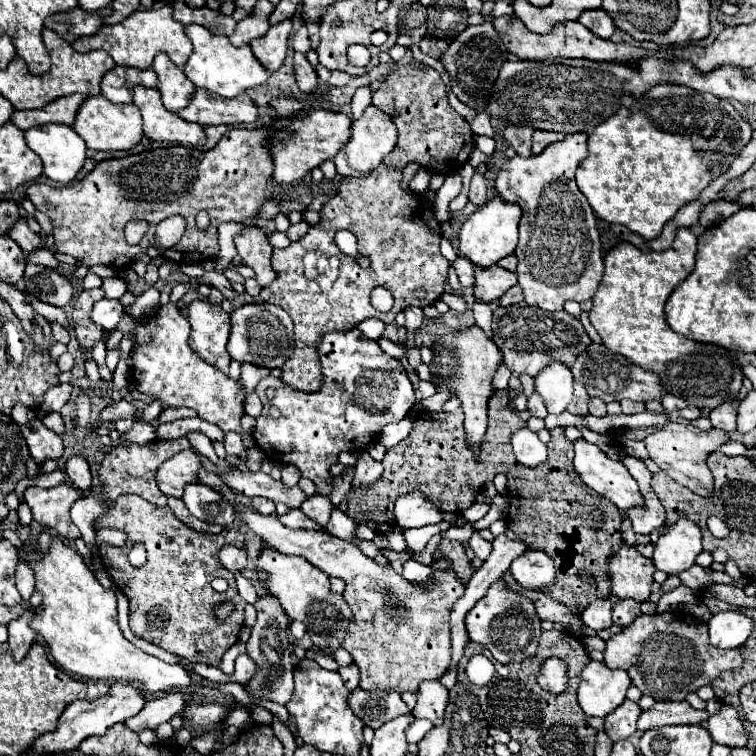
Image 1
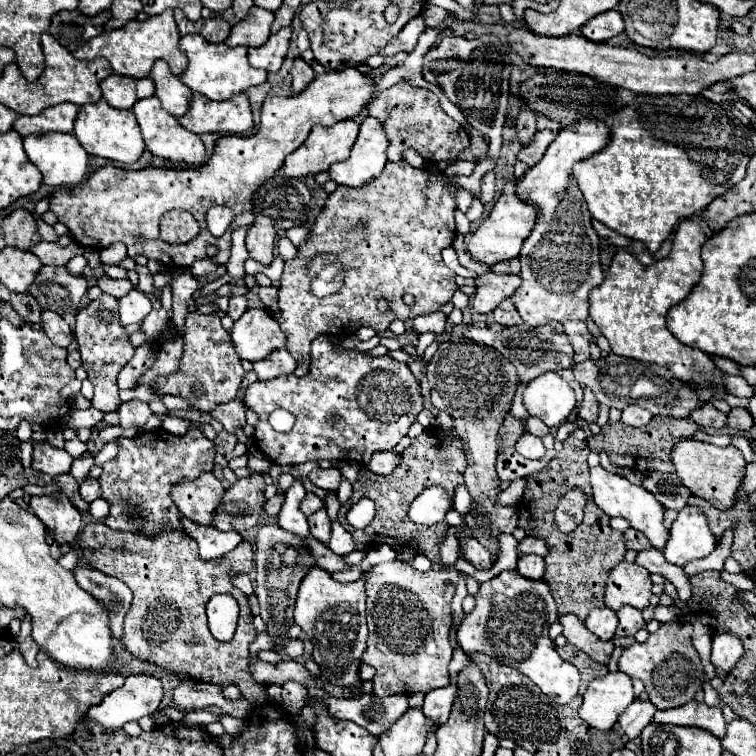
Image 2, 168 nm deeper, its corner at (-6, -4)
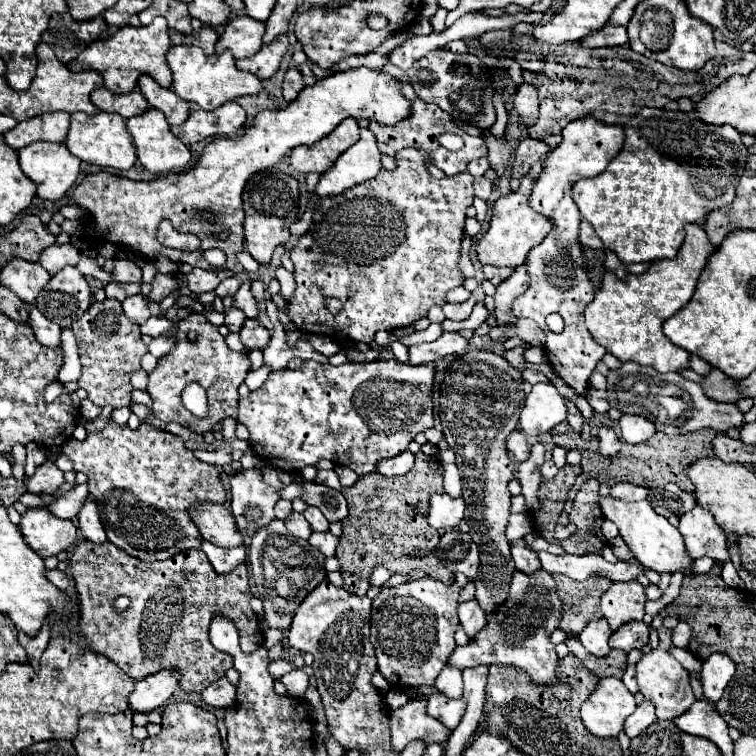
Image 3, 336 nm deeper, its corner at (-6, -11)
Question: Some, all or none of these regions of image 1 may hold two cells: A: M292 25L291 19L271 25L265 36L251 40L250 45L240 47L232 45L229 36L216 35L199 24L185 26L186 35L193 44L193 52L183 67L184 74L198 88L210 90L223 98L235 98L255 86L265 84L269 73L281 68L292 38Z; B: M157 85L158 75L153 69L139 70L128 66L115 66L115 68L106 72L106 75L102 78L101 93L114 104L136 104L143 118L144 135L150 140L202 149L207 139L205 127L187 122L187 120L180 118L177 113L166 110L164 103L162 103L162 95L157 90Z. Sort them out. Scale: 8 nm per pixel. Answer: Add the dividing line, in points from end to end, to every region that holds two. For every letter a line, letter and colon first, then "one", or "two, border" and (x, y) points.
A: two, border (250, 45), (253, 55), (269, 72)
B: two, border (156, 88), (137, 85), (132, 91), (132, 102)

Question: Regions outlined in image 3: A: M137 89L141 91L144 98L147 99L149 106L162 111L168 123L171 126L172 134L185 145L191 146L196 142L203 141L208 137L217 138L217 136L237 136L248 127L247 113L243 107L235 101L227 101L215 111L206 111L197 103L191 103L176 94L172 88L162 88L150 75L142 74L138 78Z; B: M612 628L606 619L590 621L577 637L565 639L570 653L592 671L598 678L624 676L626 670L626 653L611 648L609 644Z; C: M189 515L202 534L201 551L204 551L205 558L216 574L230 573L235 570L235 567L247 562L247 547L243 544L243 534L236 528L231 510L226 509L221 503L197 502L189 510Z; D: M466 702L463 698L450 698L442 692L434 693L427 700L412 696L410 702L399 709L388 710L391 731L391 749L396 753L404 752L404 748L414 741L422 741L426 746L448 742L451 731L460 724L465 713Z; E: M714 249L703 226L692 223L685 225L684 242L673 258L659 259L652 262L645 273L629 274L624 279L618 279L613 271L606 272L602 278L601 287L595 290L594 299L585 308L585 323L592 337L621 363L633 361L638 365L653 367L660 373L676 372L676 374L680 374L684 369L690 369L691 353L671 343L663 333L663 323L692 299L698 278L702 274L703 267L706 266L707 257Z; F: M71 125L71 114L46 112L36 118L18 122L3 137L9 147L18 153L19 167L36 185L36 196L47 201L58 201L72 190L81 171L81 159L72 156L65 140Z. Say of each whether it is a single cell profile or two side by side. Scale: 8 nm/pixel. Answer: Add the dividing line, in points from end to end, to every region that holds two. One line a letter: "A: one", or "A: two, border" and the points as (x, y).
A: two, border (189, 102), (185, 120), (181, 124), (171, 126)
B: two, border (578, 636), (579, 642), (591, 654), (596, 656), (603, 656), (611, 648)
C: two, border (203, 540), (209, 540), (217, 546), (223, 547), (242, 544)
D: two, border (427, 700), (426, 712), (439, 720), (450, 731)
E: one
F: two, border (64, 143), (35, 140), (16, 151)

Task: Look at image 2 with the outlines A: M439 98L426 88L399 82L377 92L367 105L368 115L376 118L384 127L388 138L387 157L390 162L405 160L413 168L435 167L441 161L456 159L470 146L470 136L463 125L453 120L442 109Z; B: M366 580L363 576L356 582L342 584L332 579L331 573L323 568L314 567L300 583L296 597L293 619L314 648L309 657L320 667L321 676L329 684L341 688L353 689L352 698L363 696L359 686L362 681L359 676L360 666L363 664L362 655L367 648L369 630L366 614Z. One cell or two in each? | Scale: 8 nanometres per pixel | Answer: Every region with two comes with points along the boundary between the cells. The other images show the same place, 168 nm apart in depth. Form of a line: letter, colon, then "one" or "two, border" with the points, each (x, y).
A: two, border (402, 159), (402, 153), (410, 147), (428, 165)
B: one

